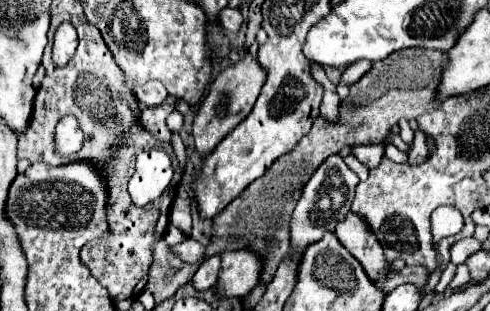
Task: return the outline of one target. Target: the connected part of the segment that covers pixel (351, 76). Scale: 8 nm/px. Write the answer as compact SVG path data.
M361 60L359 64L351 64L351 66L347 66L345 72L343 72L343 76L341 76L341 84L347 84L347 86L355 84L355 82L357 82L369 68L371 68L371 62L367 62L367 60Z

